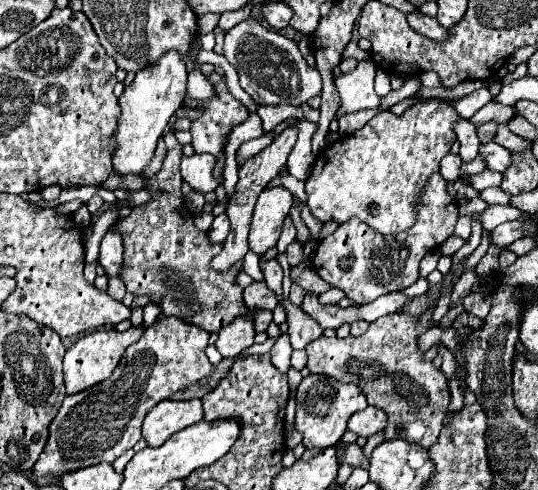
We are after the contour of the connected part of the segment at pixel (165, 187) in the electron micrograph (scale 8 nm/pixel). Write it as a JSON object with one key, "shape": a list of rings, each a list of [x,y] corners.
{"shape":[[[166,132],[164,142],[168,148],[164,164],[144,184],[144,188],[152,192],[152,200],[132,208],[132,214],[128,218],[122,218],[114,224],[124,234],[122,280],[130,294],[148,296],[152,304],[158,304],[162,308],[162,316],[176,316],[188,324],[194,324],[212,332],[214,316],[230,316],[230,312],[234,312],[234,316],[244,316],[252,312],[250,308],[244,306],[242,300],[230,302],[230,296],[242,296],[242,288],[236,284],[236,276],[240,274],[242,264],[244,272],[253,280],[263,280],[263,274],[259,268],[260,258],[249,250],[243,259],[244,262],[242,260],[236,262],[236,266],[232,266],[228,272],[212,270],[210,260],[222,250],[222,244],[214,244],[214,242],[224,242],[230,232],[228,216],[226,214],[216,216],[208,234],[196,230],[194,216],[184,206],[184,196],[180,192],[182,146],[178,144],[174,132]]]}

